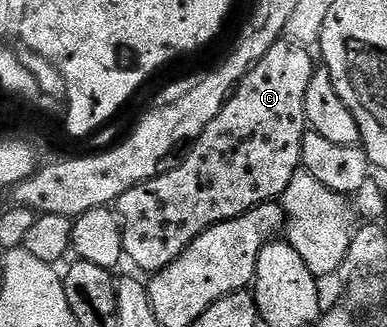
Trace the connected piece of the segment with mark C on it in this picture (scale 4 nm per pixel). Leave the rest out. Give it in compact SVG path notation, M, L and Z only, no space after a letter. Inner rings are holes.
M290 38L279 40L271 47L269 54L265 54L265 58L261 58L245 74L245 78L235 87L235 91L231 93L231 97L227 99L225 106L217 114L217 118L213 118L213 122L209 122L209 126L205 126L205 130L200 134L199 139L190 145L191 153L176 168L169 169L170 167L168 167L166 170L160 171L159 175L154 176L153 179L141 182L137 186L133 186L133 190L125 190L121 194L121 198L117 201L117 212L121 217L123 226L123 254L128 261L131 259L141 271L147 272L146 274L159 272L174 262L205 230L209 230L226 220L237 218L246 212L252 212L259 204L270 204L282 197L285 186L289 186L293 174L301 171L303 162L301 146L305 134L309 130L307 115L305 114L305 94L309 94L309 82L317 67L316 57L313 52L313 57L311 57L311 52L312 49L308 45L299 44Z

